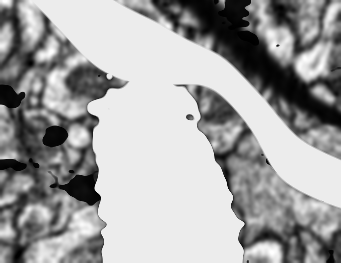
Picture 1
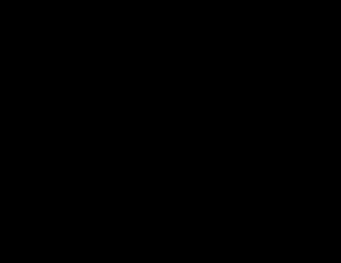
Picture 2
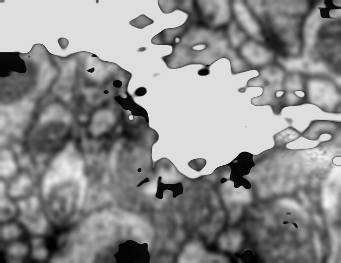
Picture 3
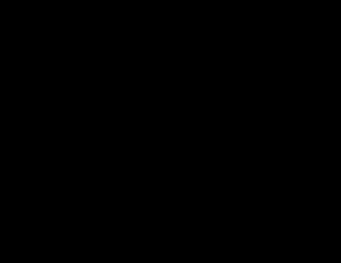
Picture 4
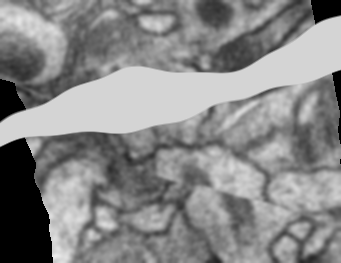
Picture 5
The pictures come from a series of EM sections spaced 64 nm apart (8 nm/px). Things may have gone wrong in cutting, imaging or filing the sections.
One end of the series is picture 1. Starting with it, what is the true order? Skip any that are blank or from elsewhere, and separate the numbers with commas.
1, 5, 3

